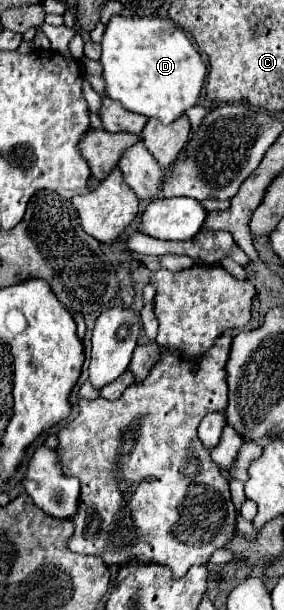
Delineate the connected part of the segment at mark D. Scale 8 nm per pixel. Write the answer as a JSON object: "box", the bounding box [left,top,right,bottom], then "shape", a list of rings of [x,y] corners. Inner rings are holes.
{"box":[102,16,206,124],"shape":[[[112,16],[106,24],[104,36],[102,36],[102,68],[104,68],[104,82],[106,82],[106,96],[120,102],[126,110],[158,118],[162,124],[174,122],[180,114],[186,112],[186,108],[192,108],[198,102],[204,76],[206,76],[206,64],[202,62],[200,52],[194,48],[192,40],[186,36],[186,32],[174,24],[172,20],[162,18],[128,18],[128,16]]]}

